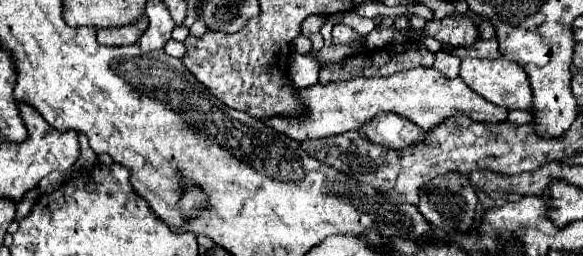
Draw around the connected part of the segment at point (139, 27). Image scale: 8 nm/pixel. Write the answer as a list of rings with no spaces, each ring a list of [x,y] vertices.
[[[147,18],[127,26],[101,28],[97,30],[97,42],[103,46],[127,46],[127,44],[135,44],[145,30],[147,30]]]

